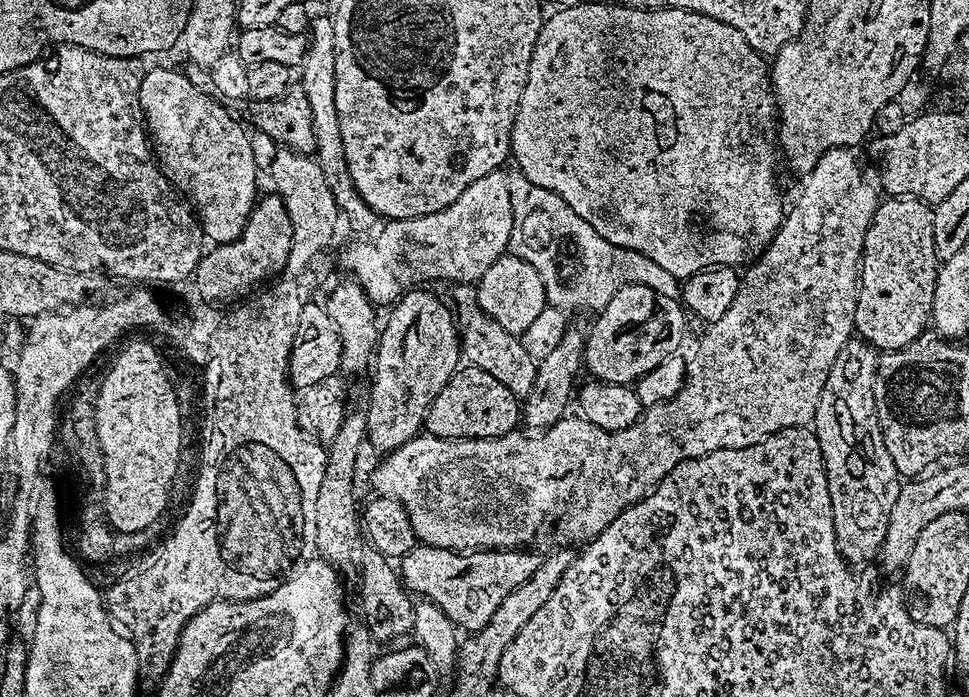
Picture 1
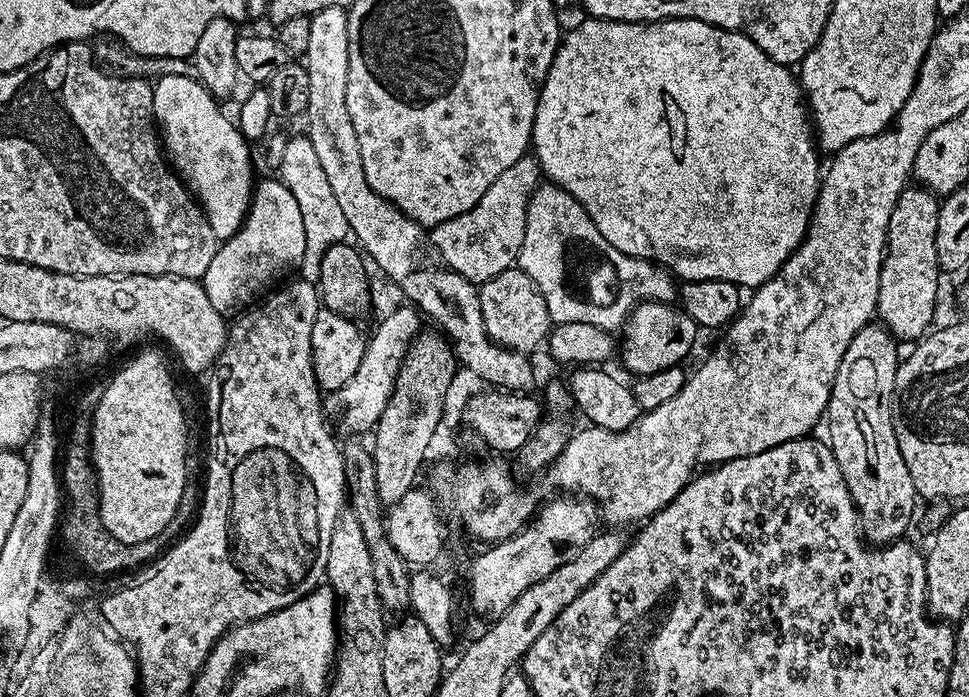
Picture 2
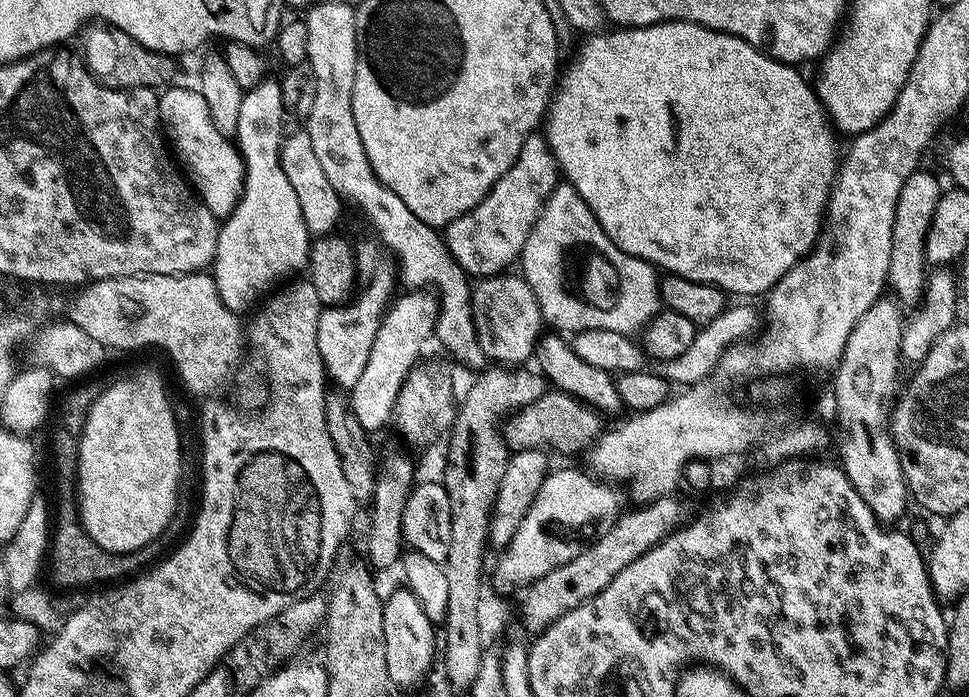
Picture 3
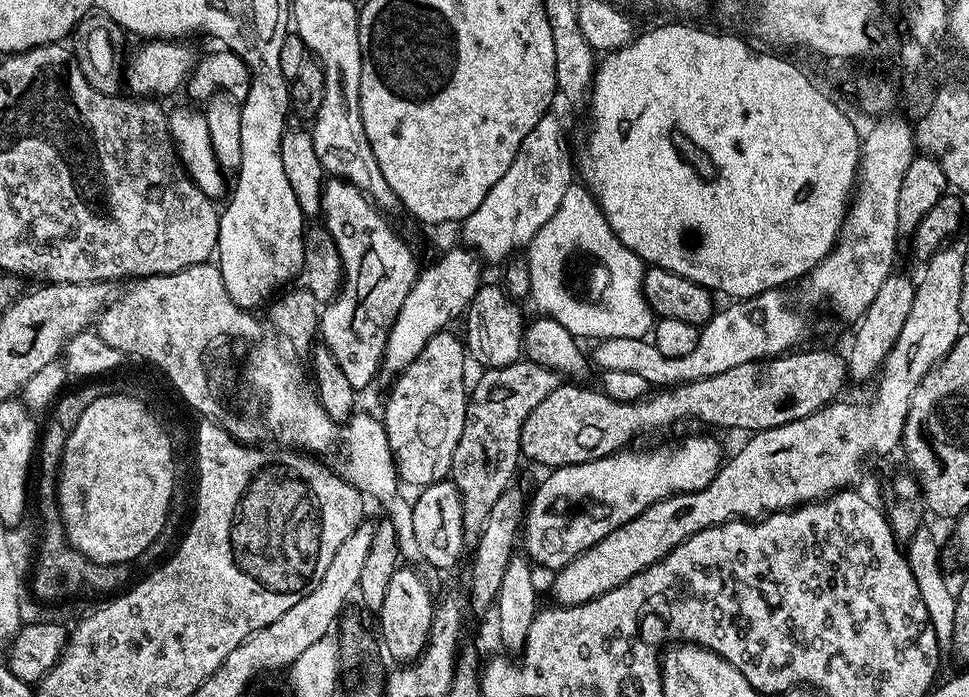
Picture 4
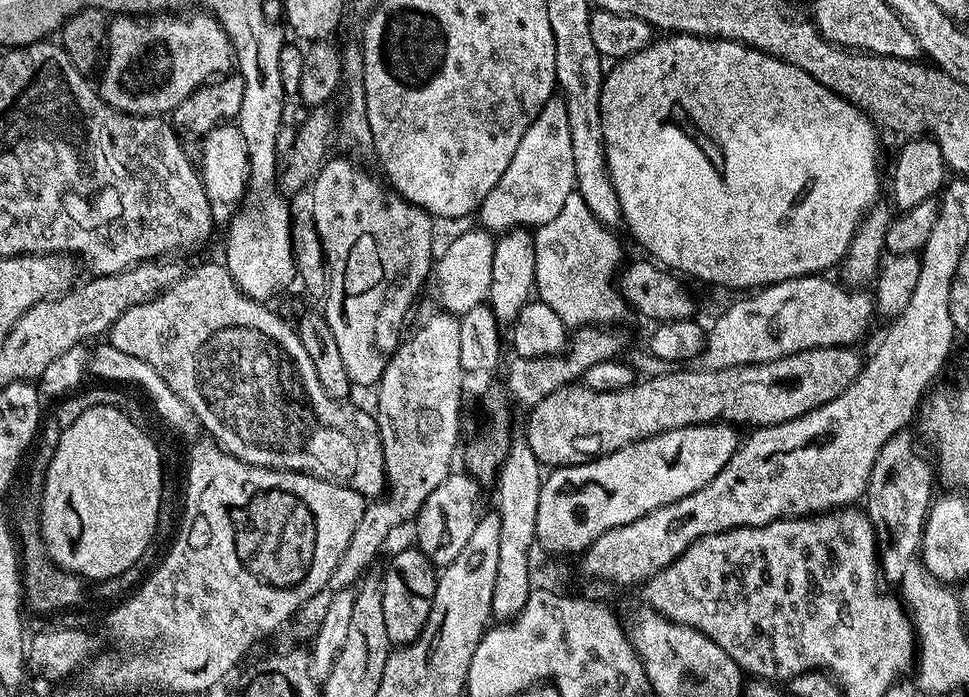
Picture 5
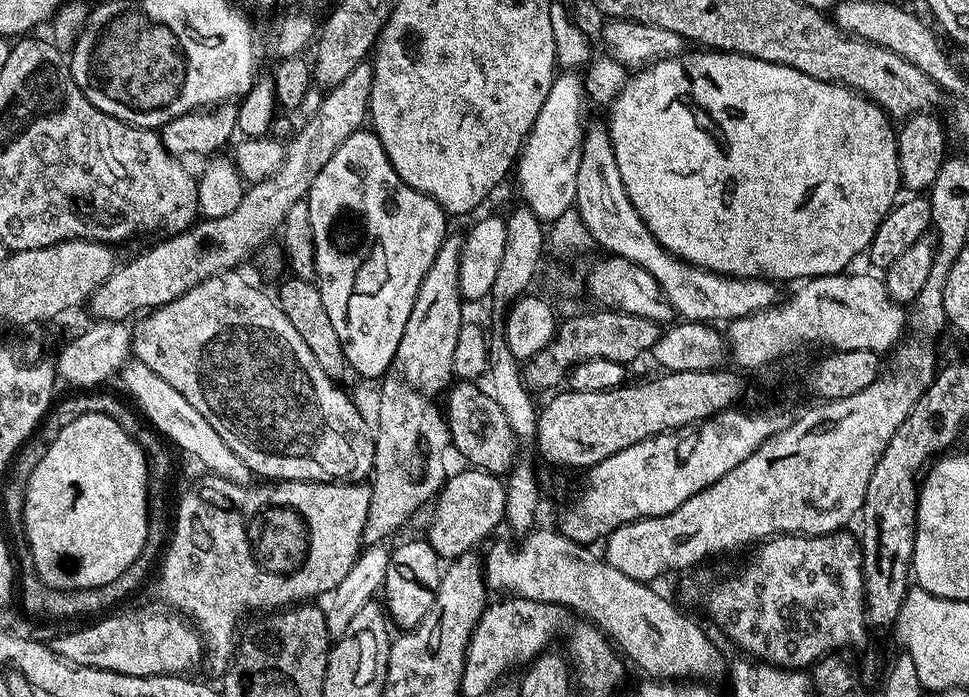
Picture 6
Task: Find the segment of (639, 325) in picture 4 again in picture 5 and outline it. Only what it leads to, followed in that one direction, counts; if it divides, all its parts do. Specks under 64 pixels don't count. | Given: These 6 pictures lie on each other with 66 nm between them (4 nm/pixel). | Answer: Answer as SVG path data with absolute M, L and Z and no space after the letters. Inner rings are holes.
M574 190L555 218L534 232L535 295L569 329L585 328L588 324L616 326L630 309L620 294L617 276L622 268L620 244L607 227L592 216L586 202Z

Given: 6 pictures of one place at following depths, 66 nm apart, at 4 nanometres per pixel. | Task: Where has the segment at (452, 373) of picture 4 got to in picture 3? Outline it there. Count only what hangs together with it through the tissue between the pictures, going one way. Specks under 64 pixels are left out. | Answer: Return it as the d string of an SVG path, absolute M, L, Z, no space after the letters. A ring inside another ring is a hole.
M432 360L421 362L412 369L398 394L394 428L397 428L406 439L418 447L424 448L436 439L443 437L452 427L456 418L458 396L452 393L452 372L444 364Z

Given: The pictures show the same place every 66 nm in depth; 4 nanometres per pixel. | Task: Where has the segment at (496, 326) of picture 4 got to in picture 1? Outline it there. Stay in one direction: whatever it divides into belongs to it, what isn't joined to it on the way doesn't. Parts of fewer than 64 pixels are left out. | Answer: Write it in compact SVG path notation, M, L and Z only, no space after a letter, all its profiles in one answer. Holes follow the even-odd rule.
M505 254L475 285L476 303L490 318L508 332L523 337L534 320L549 307L547 286L542 280L542 274L530 266L530 262L523 260L518 254Z

